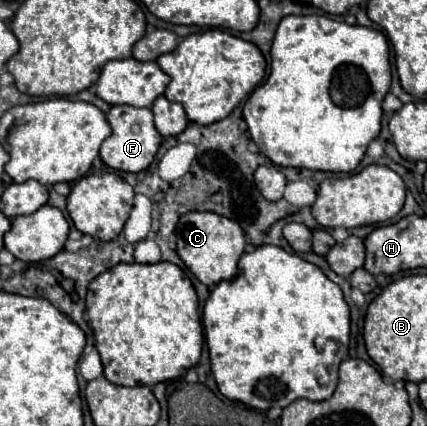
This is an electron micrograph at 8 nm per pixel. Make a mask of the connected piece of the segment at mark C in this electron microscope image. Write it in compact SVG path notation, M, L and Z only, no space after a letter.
M193 211L179 217L175 235L177 235L177 255L203 285L209 287L237 275L237 261L245 249L245 233L235 221L217 213Z

